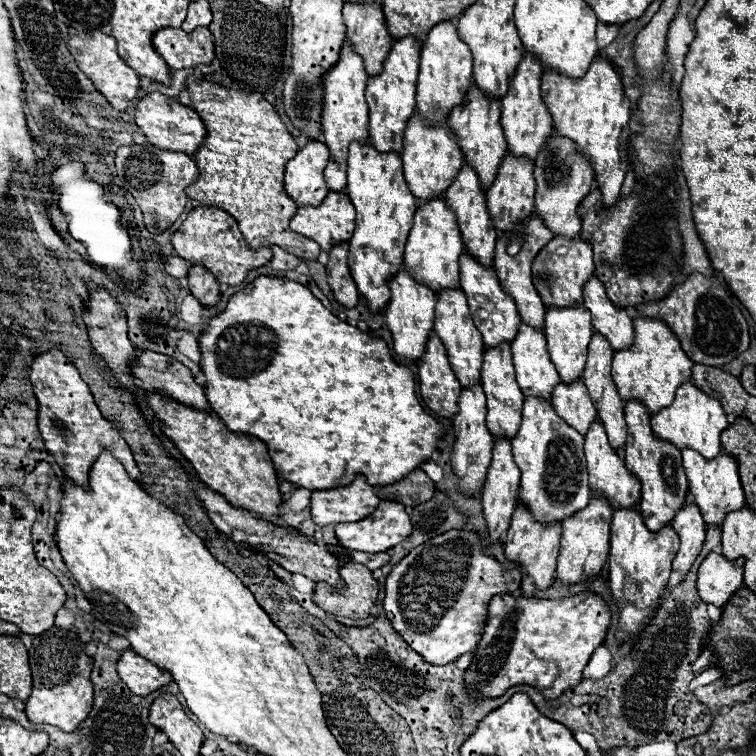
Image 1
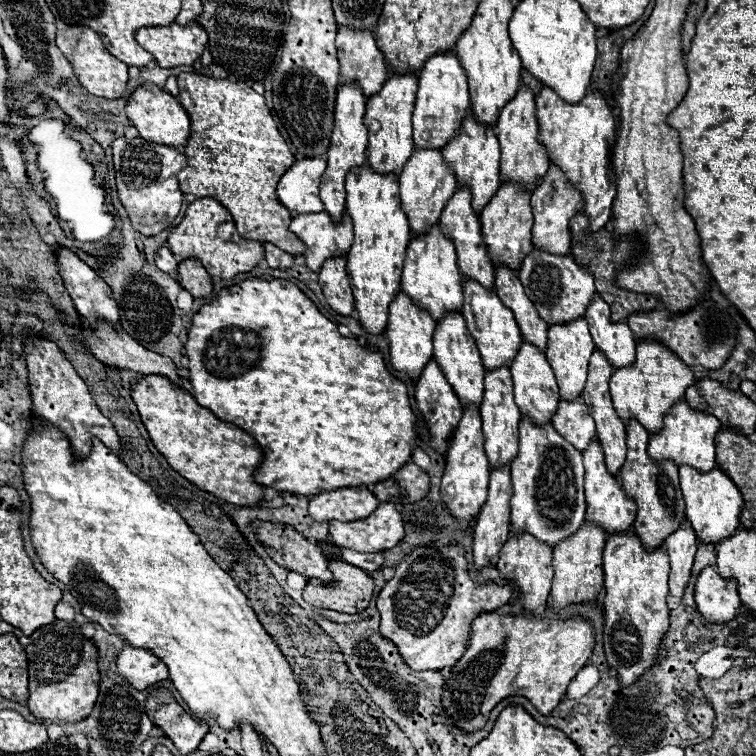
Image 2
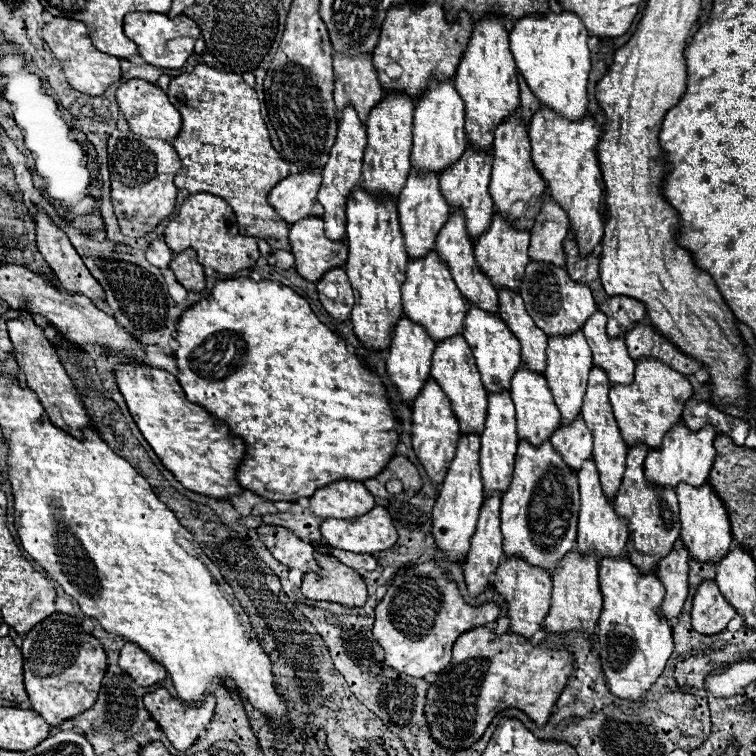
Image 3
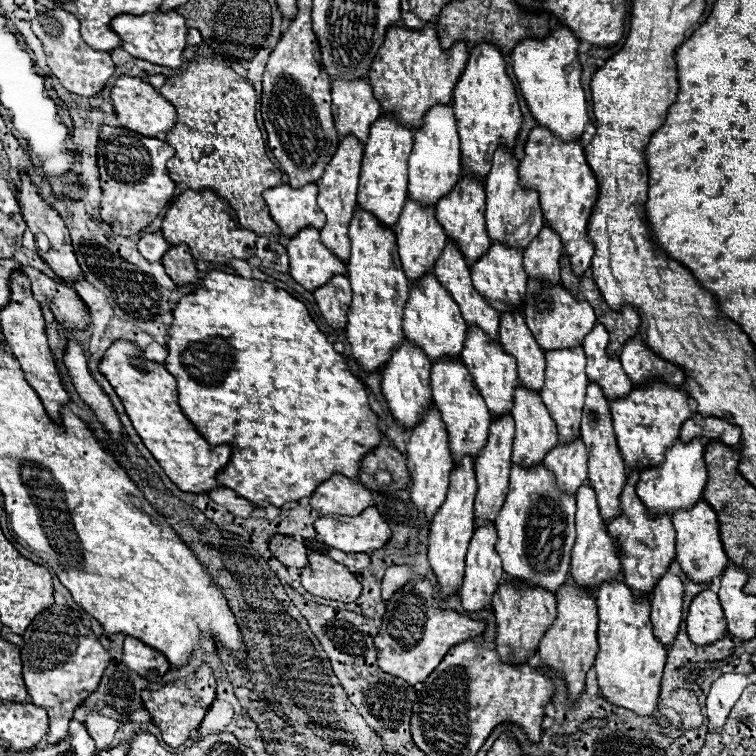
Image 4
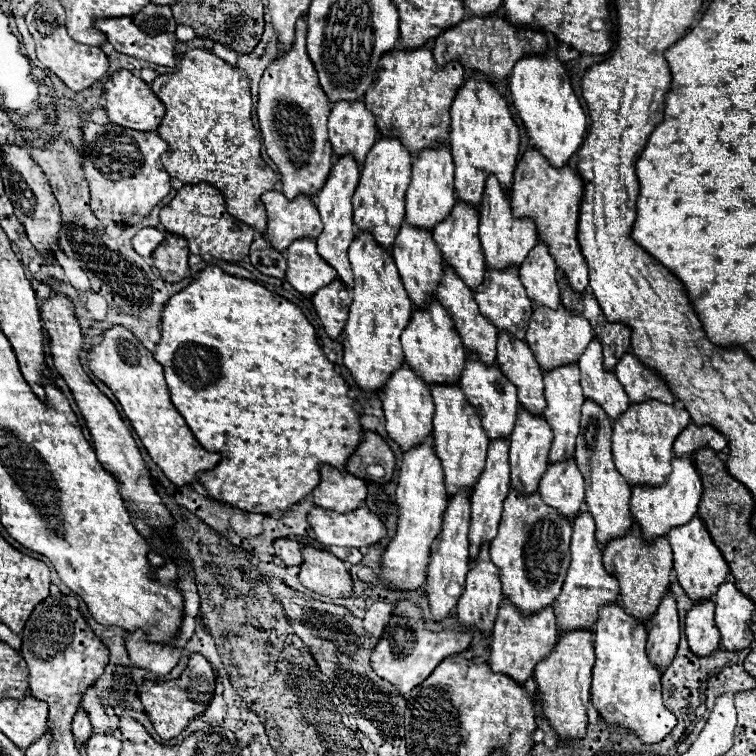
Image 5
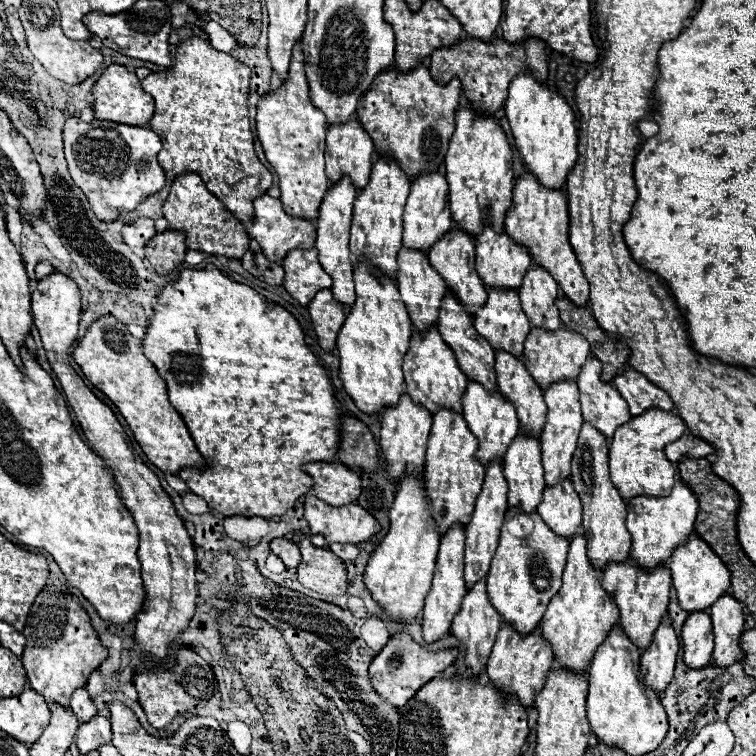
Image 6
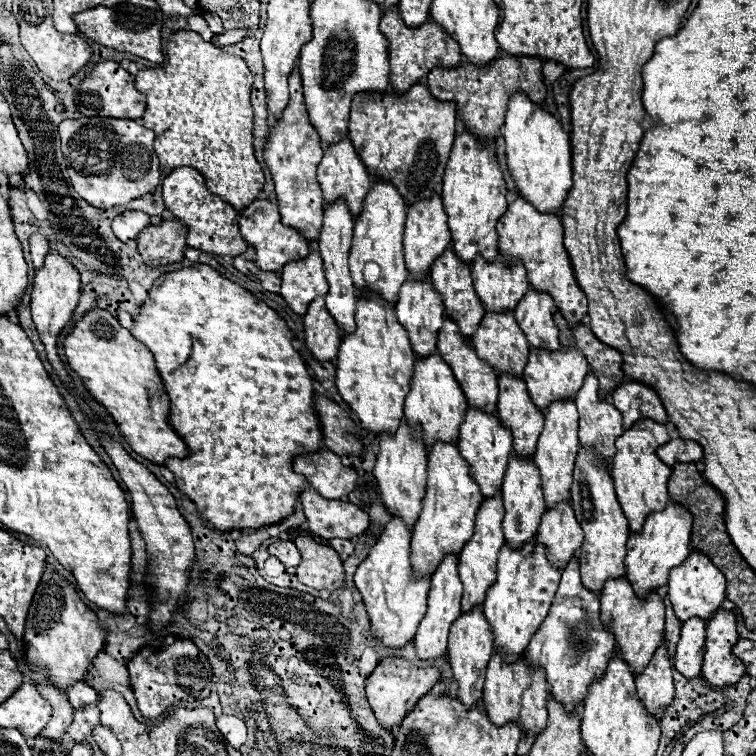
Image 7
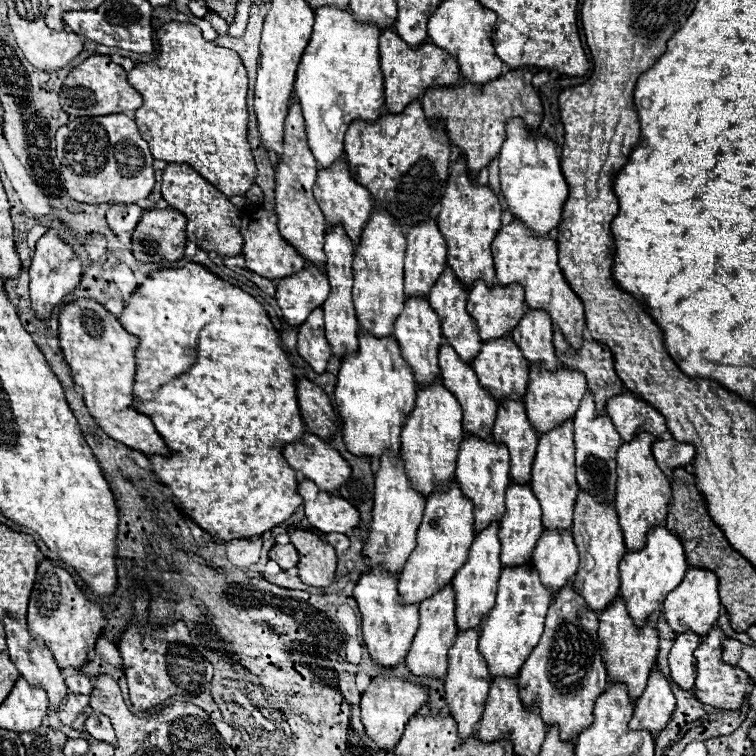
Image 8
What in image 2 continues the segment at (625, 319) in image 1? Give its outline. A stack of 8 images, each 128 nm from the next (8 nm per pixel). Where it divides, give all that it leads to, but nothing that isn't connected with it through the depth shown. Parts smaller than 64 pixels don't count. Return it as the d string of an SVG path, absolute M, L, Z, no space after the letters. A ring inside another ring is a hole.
M594 296L584 318L588 322L594 346L608 358L614 370L628 368L636 362L636 342L628 324L610 322L610 306L600 296Z

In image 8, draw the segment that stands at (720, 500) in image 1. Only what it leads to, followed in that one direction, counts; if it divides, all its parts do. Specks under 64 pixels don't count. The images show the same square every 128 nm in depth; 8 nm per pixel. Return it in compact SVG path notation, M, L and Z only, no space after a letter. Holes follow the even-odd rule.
M690 568L686 572L682 584L666 596L662 612L664 612L666 622L670 624L670 628L676 634L684 634L684 632L692 630L698 636L706 636L714 628L714 624L718 620L718 612L720 612L716 574L712 574L710 570L702 570L702 568Z

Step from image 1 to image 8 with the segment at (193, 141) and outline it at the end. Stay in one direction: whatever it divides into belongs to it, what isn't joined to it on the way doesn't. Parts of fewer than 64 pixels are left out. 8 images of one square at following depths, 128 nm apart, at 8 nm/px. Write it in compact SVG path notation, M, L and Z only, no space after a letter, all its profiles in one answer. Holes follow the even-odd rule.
M94 54L90 58L86 58L82 64L78 64L76 68L72 68L64 80L64 86L60 90L60 104L62 110L68 116L108 116L108 114L116 114L116 112L134 112L142 106L142 96L128 84L126 80L126 72L122 66L114 64L108 56L100 56Z

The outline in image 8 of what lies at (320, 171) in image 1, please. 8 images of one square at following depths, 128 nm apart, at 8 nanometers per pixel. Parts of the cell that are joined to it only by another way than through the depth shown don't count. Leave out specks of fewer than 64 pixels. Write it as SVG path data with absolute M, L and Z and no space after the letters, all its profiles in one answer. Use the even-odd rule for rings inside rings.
M254 210L242 216L242 228L240 234L244 236L244 248L242 256L246 260L246 266L268 280L282 280L288 278L302 268L306 268L306 260L280 236L276 226L276 214L268 210Z

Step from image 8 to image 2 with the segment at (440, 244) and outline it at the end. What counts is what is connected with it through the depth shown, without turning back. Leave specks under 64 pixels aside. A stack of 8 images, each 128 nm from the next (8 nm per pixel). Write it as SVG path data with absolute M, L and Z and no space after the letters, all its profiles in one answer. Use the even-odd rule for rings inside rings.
M446 52L440 56L432 56L422 72L418 74L418 94L416 94L416 108L412 116L414 126L414 146L416 148L436 148L442 150L452 138L456 138L460 130L460 122L466 118L466 110L470 108L468 96L468 82L464 68L460 66L454 52Z

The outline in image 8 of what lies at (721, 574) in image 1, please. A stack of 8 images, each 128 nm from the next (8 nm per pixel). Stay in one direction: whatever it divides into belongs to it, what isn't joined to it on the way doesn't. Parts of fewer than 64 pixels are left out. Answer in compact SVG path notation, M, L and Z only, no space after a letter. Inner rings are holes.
M686 632L678 634L674 640L674 646L668 654L668 664L670 664L670 678L676 686L682 690L692 690L694 688L694 676L696 676L696 666L694 666L694 656L692 652L698 648L700 636Z

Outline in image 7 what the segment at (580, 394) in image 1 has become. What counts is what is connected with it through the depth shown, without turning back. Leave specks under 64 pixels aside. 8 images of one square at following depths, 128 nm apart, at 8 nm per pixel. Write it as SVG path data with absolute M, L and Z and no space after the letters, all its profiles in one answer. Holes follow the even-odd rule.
M558 504L552 510L546 510L538 528L538 544L544 544L548 560L554 568L564 568L582 546L582 530L574 518L570 504Z

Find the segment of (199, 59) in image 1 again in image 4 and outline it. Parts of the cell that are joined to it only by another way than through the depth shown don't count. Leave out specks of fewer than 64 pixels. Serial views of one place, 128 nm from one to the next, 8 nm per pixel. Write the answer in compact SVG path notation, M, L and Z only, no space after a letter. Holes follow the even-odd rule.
M174 10L170 12L146 12L142 16L122 14L112 20L112 32L116 32L122 40L122 48L134 58L166 66L180 68L182 66L182 50L186 46L186 22Z

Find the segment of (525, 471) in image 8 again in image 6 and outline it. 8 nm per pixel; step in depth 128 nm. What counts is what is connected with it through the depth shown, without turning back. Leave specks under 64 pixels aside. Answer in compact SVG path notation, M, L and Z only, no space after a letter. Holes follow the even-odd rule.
M498 352L496 374L498 374L500 394L516 408L520 420L520 432L538 436L546 424L546 406L542 390L536 386L522 360L514 358L512 354Z

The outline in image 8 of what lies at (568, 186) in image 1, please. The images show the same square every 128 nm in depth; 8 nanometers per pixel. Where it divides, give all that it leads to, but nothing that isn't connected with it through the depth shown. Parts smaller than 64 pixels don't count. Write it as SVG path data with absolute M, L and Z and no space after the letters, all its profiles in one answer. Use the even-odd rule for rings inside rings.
M528 310L514 328L512 338L528 364L542 364L546 370L558 370L560 362L552 346L552 322L544 310Z

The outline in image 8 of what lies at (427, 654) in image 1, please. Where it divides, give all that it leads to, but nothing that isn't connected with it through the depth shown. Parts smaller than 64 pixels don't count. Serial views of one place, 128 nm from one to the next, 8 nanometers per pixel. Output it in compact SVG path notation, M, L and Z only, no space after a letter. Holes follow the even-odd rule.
M386 674L372 678L372 684L362 694L362 700L360 700L360 720L364 724L368 738L376 742L378 750L390 752L396 748L408 720L424 706L426 698L428 698L428 690L408 680L400 680L400 678L386 676Z

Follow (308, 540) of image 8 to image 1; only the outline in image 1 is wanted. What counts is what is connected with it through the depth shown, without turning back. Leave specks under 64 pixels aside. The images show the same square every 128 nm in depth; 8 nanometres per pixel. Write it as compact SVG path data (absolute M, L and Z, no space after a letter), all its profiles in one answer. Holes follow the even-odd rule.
M348 562L340 568L340 576L344 578L344 588L316 582L312 594L314 604L330 614L356 620L368 618L378 596L378 582L372 578L372 572L366 566Z

